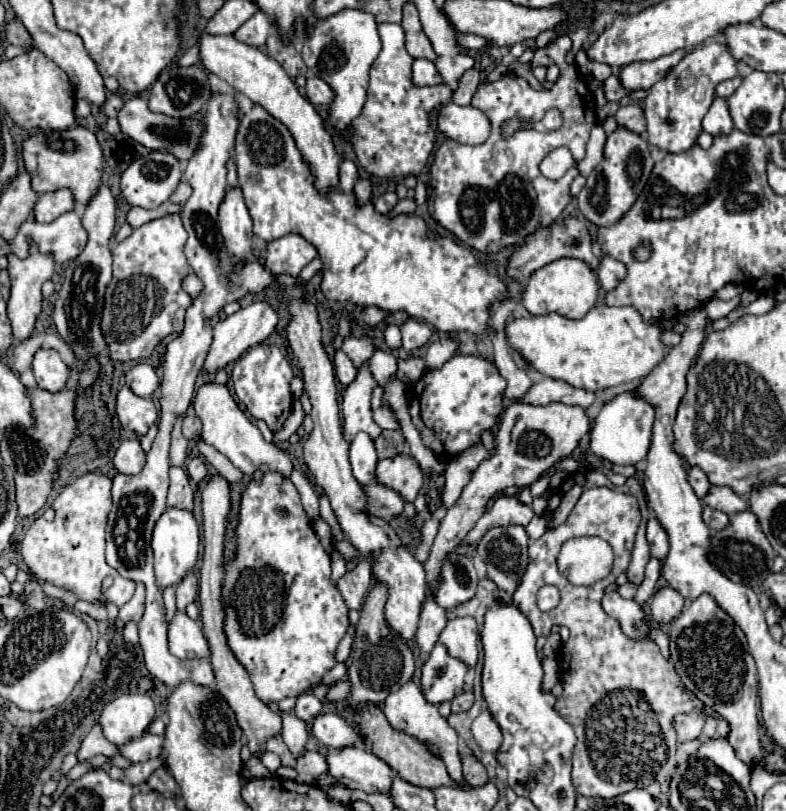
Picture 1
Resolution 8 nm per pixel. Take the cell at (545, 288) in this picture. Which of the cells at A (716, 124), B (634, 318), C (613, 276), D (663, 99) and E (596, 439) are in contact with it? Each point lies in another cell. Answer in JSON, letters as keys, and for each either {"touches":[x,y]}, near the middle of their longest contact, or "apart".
{"A":"apart","B":{"touches":[564,315]},"C":{"touches":[598,281]},"D":"apart","E":"apart"}

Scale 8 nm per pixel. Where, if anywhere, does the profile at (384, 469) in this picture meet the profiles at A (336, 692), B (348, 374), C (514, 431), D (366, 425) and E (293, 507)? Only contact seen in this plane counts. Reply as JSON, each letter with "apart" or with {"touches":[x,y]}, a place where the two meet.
{"A":"apart","B":"apart","C":"apart","D":"apart","E":"apart"}

